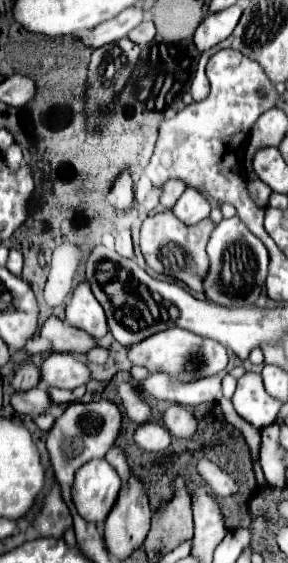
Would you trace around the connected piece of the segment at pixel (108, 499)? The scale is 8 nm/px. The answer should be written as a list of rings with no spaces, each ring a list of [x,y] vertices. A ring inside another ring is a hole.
[[[95,458],[83,464],[75,476],[73,504],[77,512],[87,522],[101,524],[113,508],[121,488],[117,470],[105,458]]]

